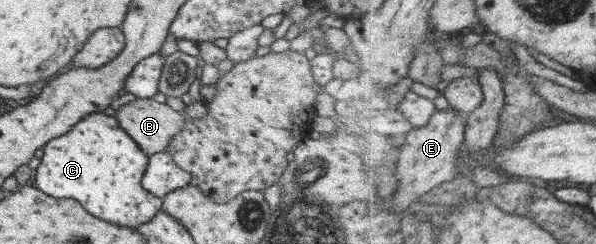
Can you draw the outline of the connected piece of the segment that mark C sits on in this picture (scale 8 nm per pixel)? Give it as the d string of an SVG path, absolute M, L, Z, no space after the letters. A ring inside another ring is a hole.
M102 112L89 113L81 121L78 121L68 133L62 137L54 137L54 141L48 141L42 149L40 163L34 171L34 187L42 193L48 193L58 199L76 199L84 209L106 223L120 225L120 227L135 228L140 224L150 221L161 206L159 197L146 193L140 187L140 177L146 169L146 154L136 147L136 143L116 125L114 117L105 115Z

